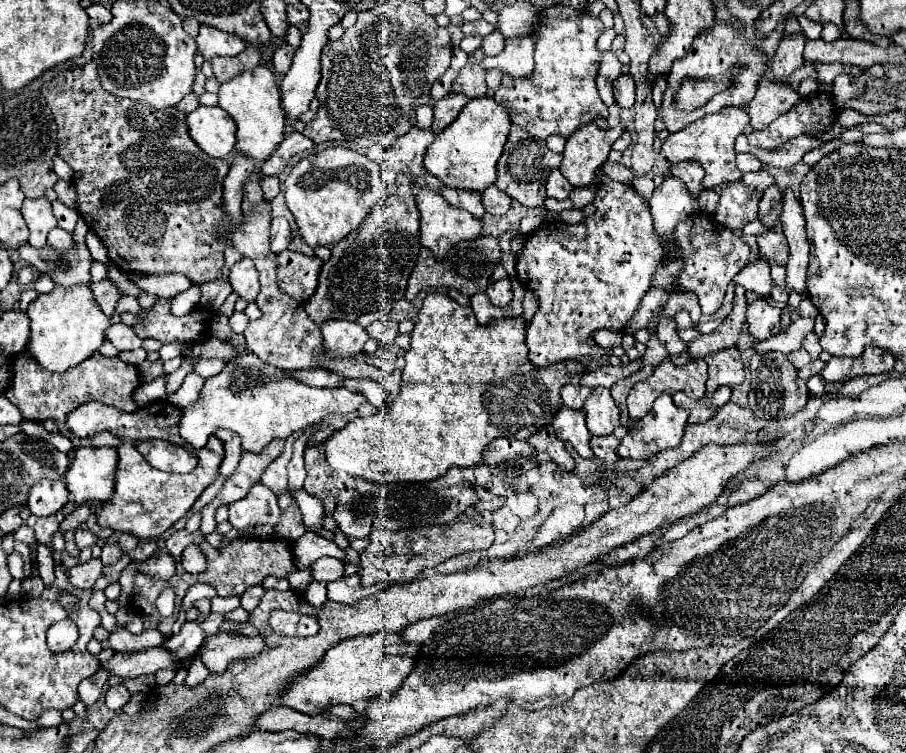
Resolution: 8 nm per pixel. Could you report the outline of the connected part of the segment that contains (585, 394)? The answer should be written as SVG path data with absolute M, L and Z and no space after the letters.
M564 385L560 395L562 395L562 405L568 409L582 409L582 403L590 397L590 389L582 385Z

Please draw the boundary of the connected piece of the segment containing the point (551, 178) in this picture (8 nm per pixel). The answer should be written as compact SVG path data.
M554 169L548 175L548 181L546 181L546 193L548 193L548 197L564 201L564 199L568 199L570 191L572 191L572 185L566 181L566 177L558 169Z

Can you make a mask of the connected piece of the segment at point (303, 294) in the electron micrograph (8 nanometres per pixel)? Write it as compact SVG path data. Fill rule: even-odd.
M282 251L276 257L276 271L278 271L278 287L292 299L306 301L318 285L322 261L318 257L306 257L296 251Z

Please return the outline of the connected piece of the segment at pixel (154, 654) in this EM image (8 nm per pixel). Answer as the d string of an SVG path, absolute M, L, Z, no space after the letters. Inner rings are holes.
M152 647L146 651L132 651L132 653L114 653L112 659L104 661L102 667L110 671L110 675L120 679L134 679L140 675L156 673L160 669L176 669L182 667L182 661L176 661L168 651L162 647Z

